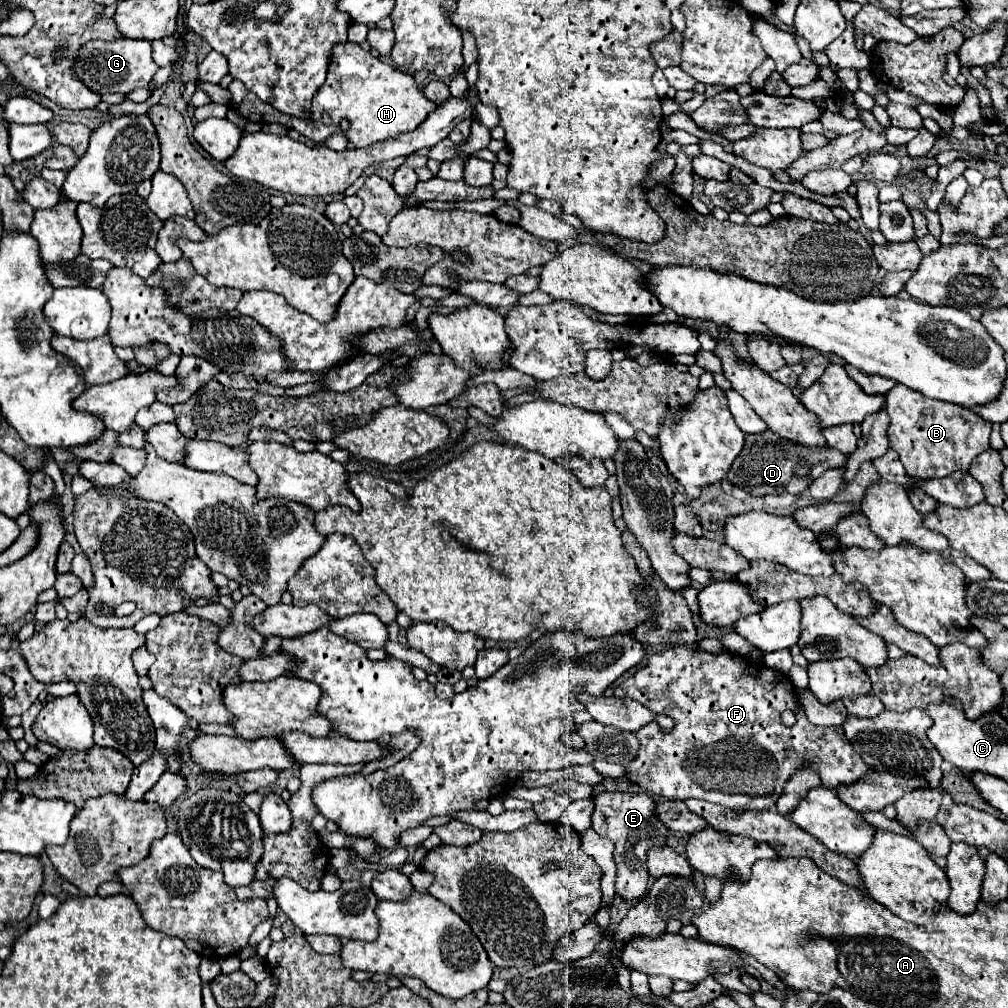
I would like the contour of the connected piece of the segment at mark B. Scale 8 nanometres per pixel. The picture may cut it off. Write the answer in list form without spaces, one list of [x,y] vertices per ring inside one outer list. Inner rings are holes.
[[[903,384],[891,388],[885,398],[885,410],[891,418],[887,430],[889,446],[899,454],[899,460],[909,476],[929,480],[949,476],[955,470],[967,470],[971,460],[989,448],[993,424],[963,406],[925,398]]]

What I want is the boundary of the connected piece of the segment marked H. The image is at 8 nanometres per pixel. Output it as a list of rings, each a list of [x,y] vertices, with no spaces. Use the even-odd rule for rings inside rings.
[[[351,42],[335,46],[335,54],[331,54],[327,80],[313,98],[309,118],[291,118],[275,110],[273,106],[259,102],[259,98],[255,98],[255,94],[251,94],[239,80],[233,80],[229,84],[229,92],[229,108],[233,108],[243,120],[259,124],[277,122],[285,128],[297,130],[301,136],[315,142],[323,142],[331,134],[337,134],[341,130],[341,122],[347,120],[347,138],[355,148],[365,148],[369,144],[383,142],[397,134],[413,132],[435,110],[435,102],[425,98],[411,74],[401,72],[393,64],[381,62],[371,52],[363,50],[359,44]]]

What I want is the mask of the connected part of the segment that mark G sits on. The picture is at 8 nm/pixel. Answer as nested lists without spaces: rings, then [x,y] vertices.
[[[119,38],[115,42],[103,42],[103,40],[87,42],[81,50],[77,50],[75,70],[79,78],[83,78],[83,84],[95,90],[97,94],[107,94],[107,92],[129,94],[135,88],[147,86],[153,74],[159,70],[159,66],[153,60],[151,42]]]

